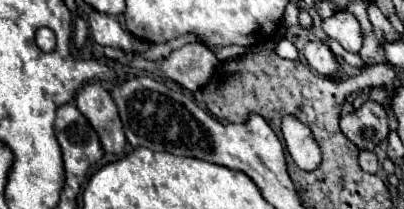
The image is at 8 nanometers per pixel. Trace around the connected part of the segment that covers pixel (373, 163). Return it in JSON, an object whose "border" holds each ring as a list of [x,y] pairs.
{"border":[[[360,150],[358,164],[360,164],[360,168],[364,172],[372,172],[372,174],[380,168],[380,162],[378,162],[378,158],[376,158],[376,154],[372,150]]]}

